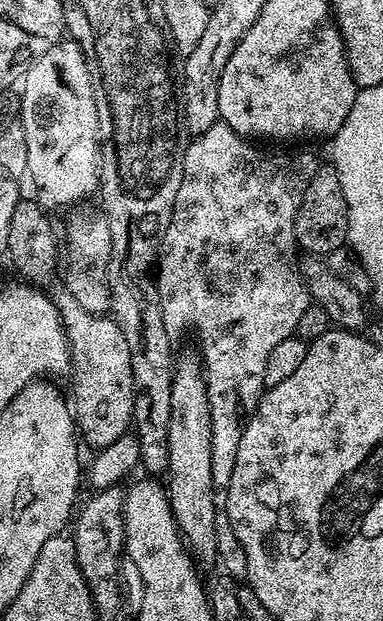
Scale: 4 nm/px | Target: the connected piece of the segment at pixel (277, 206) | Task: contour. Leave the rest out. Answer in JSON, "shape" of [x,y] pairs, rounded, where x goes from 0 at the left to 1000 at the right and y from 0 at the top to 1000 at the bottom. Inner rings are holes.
{"shape":[[[564,195],[546,211],[507,216],[496,222],[478,250],[478,287],[473,288],[473,308],[462,308],[457,332],[446,337],[441,366],[426,380],[426,390],[415,393],[415,417],[399,433],[399,451],[405,467],[415,477],[415,501],[428,510],[428,520],[439,527],[457,523],[509,523],[509,536],[520,541],[520,562],[530,585],[530,609],[546,630],[546,662],[556,668],[556,778],[561,779],[561,821],[567,823],[567,887],[569,902],[582,903],[590,928],[611,929],[616,937],[634,939],[645,934],[650,907],[640,900],[640,881],[619,868],[608,849],[598,842],[598,816],[593,815],[593,791],[587,784],[603,776],[608,765],[608,746],[619,746],[619,720],[629,720],[629,700],[640,694],[645,678],[666,665],[666,657],[676,654],[676,644],[689,636],[687,618],[692,617],[692,578],[702,578],[713,559],[734,552],[734,546],[755,546],[773,541],[773,530],[794,506],[802,491],[815,490],[812,477],[802,473],[802,464],[791,459],[791,451],[781,448],[775,438],[775,390],[770,386],[770,354],[781,329],[791,325],[791,316],[802,306],[802,298],[822,287],[828,264],[822,253],[812,246],[715,246],[715,238],[674,240],[663,225],[619,217],[608,205],[598,205],[582,195]]]}

